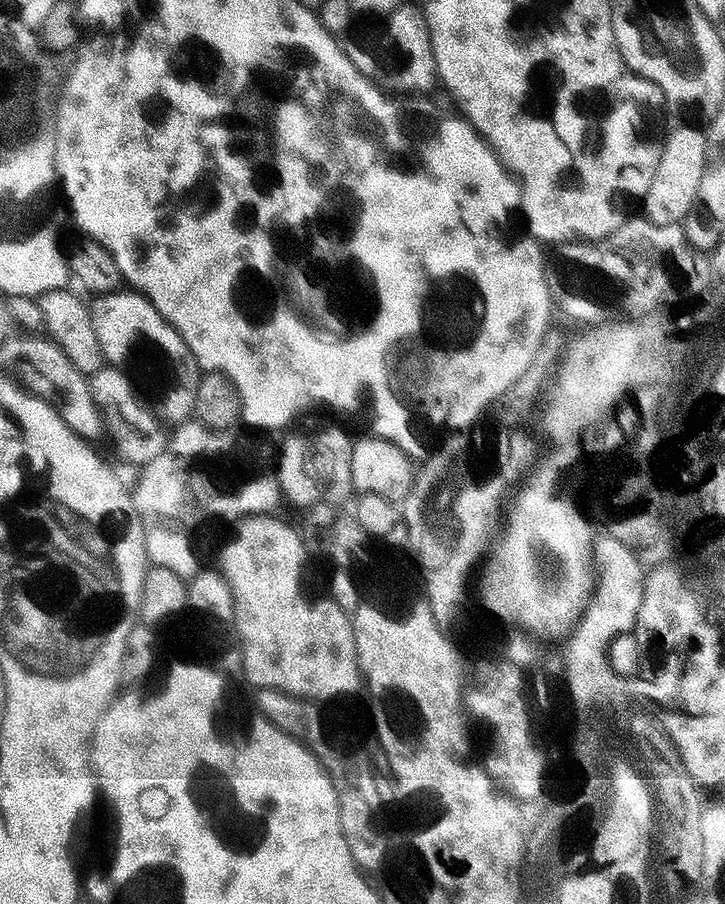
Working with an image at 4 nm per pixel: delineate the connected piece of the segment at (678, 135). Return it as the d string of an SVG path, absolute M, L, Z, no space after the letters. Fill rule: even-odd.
M684 124L681 128L672 128L663 137L662 158L658 158L658 170L654 170L654 178L650 181L650 190L642 197L642 215L644 219L658 226L670 226L687 221L693 215L692 207L697 207L702 186L702 170L706 170L706 132L703 127L695 128L692 124Z

